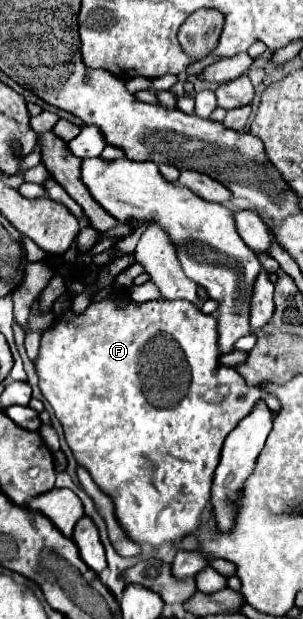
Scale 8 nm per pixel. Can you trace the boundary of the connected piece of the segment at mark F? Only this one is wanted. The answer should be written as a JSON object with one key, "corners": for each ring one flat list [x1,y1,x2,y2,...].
{"corners":[[112,293,108,299,104,299,100,303,92,303,82,315,74,315,72,311,66,311,66,315,60,315,60,319,56,319,54,327,48,329,42,335,40,355,36,359,36,373,40,377,42,395,52,405,56,419,64,427,64,437,66,437,68,447,72,449,78,465,88,469,88,473,92,475,92,479,100,487,100,491,106,493,112,499,116,521,120,523,124,533,134,543,160,547,162,543,182,541,186,535,196,533,202,527,204,515,208,511,214,469,216,469,216,465,220,461,222,443,228,437,228,433,254,409,254,405,258,401,264,401,266,407,272,413,280,411,280,401,274,395,262,391,260,387,252,387,252,389,246,387,244,379,236,373,236,369,222,367,218,363,218,357,220,357,220,351,218,351,218,323,216,323,214,315,202,313,196,305,192,305,190,301,184,301,184,299,176,299,176,301,156,299,156,301,148,301,148,303,142,303,142,305,130,303,126,307,120,307,118,299,122,295,124,293]]}

